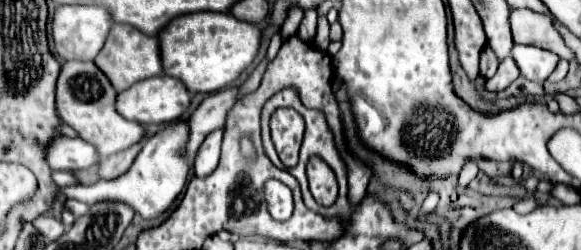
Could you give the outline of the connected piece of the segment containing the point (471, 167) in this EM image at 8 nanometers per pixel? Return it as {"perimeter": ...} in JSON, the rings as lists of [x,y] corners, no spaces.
{"perimeter":[[[467,162],[467,164],[465,164],[465,168],[461,170],[459,186],[463,186],[463,188],[465,188],[465,186],[467,186],[475,176],[477,176],[477,172],[479,172],[479,170],[477,170],[477,162]]]}

